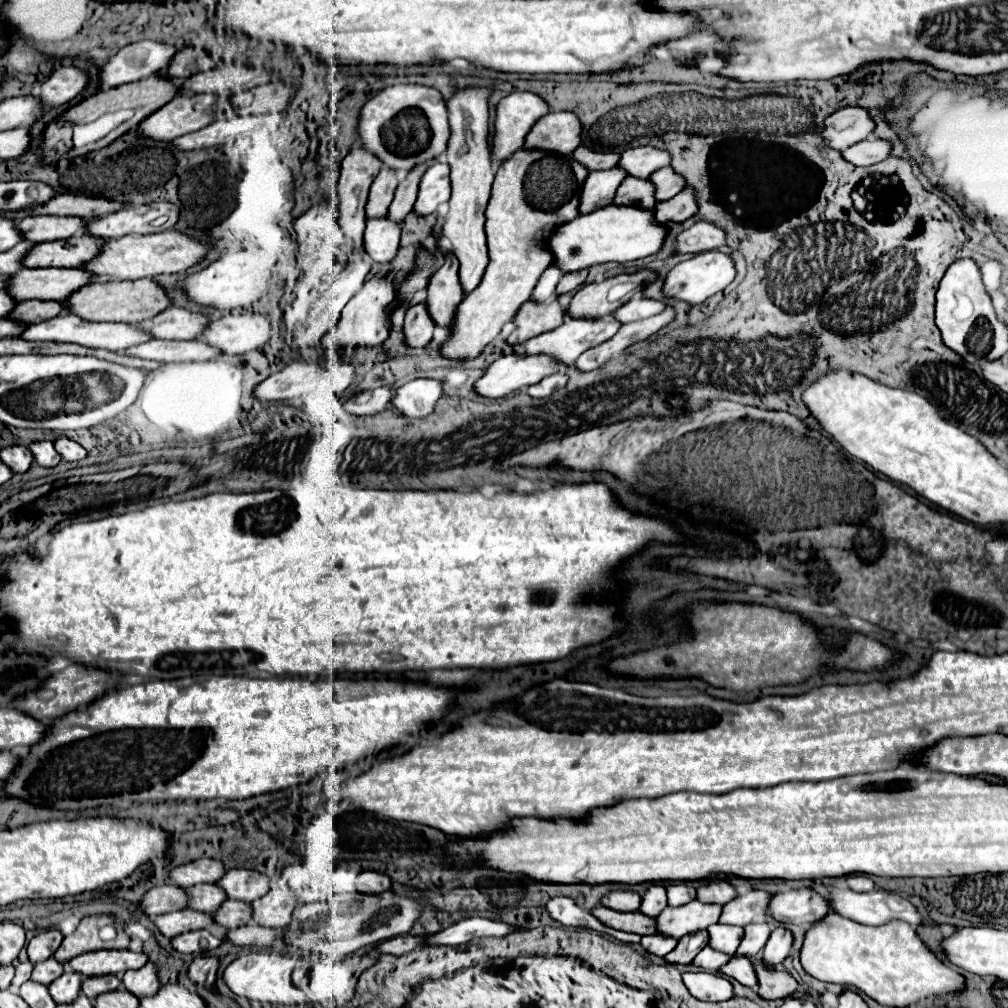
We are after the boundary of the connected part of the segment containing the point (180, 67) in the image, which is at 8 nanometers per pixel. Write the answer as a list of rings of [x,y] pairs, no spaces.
[[[189,46],[189,48],[179,48],[175,52],[175,56],[169,60],[167,68],[159,70],[157,74],[169,76],[169,80],[181,82],[187,76],[193,76],[195,72],[201,72],[201,70],[209,70],[213,66],[215,66],[215,60],[207,52],[195,50],[195,48]]]

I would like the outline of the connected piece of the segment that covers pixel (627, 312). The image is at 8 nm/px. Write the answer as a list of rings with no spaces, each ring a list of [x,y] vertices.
[[[633,296],[627,304],[619,306],[619,310],[613,312],[611,316],[615,316],[615,320],[625,324],[625,322],[635,322],[635,320],[643,320],[643,318],[655,316],[655,314],[659,314],[663,310],[665,310],[665,304],[659,302],[659,300],[647,300],[647,298]]]

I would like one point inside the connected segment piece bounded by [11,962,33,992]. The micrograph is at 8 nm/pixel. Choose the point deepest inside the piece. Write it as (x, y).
(23, 971)

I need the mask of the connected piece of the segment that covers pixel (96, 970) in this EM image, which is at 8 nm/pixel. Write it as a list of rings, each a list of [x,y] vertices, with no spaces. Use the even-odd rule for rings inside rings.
[[[99,950],[77,956],[69,962],[69,966],[83,976],[107,976],[121,974],[127,970],[139,970],[147,962],[143,952],[131,950]]]

